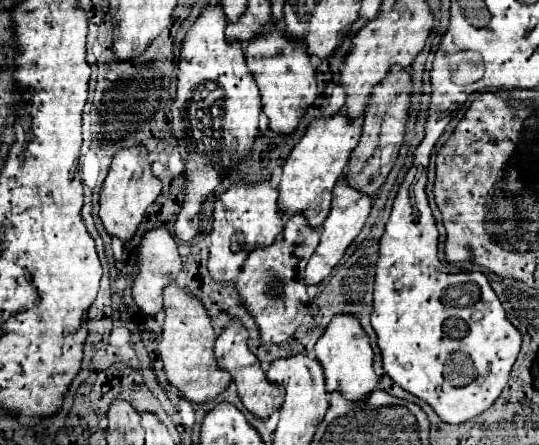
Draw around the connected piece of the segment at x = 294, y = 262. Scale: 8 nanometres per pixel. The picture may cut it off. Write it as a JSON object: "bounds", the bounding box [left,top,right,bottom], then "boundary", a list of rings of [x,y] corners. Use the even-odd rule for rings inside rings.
{"bounds":[236,215,320,343],"boundary":[[[294,215],[286,221],[284,231],[270,247],[254,249],[244,261],[242,271],[236,277],[236,291],[240,295],[240,303],[248,309],[258,325],[260,343],[284,343],[306,317],[310,299],[306,295],[304,267],[312,257],[318,241],[320,233],[306,225],[306,217]]]}

